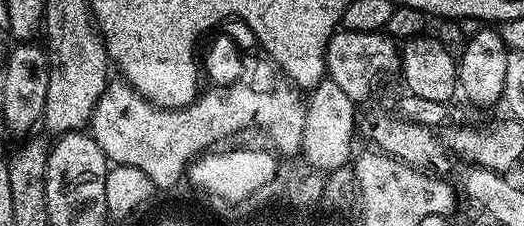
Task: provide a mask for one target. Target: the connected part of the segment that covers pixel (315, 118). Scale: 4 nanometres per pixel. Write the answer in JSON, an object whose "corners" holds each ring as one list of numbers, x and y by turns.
{"corners":[[324,77,309,93,305,125,303,125,300,152,309,167,324,173,331,172,350,162,353,155,356,102,338,88,332,79]]}

